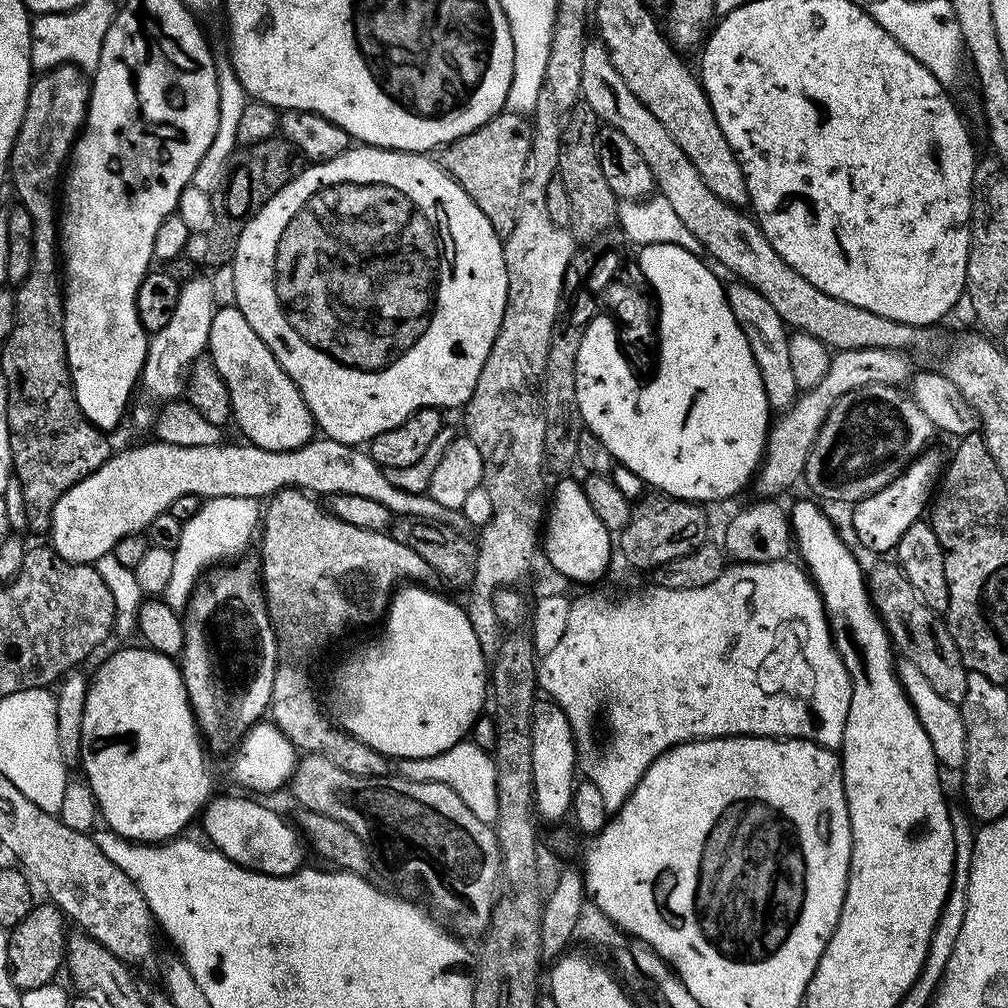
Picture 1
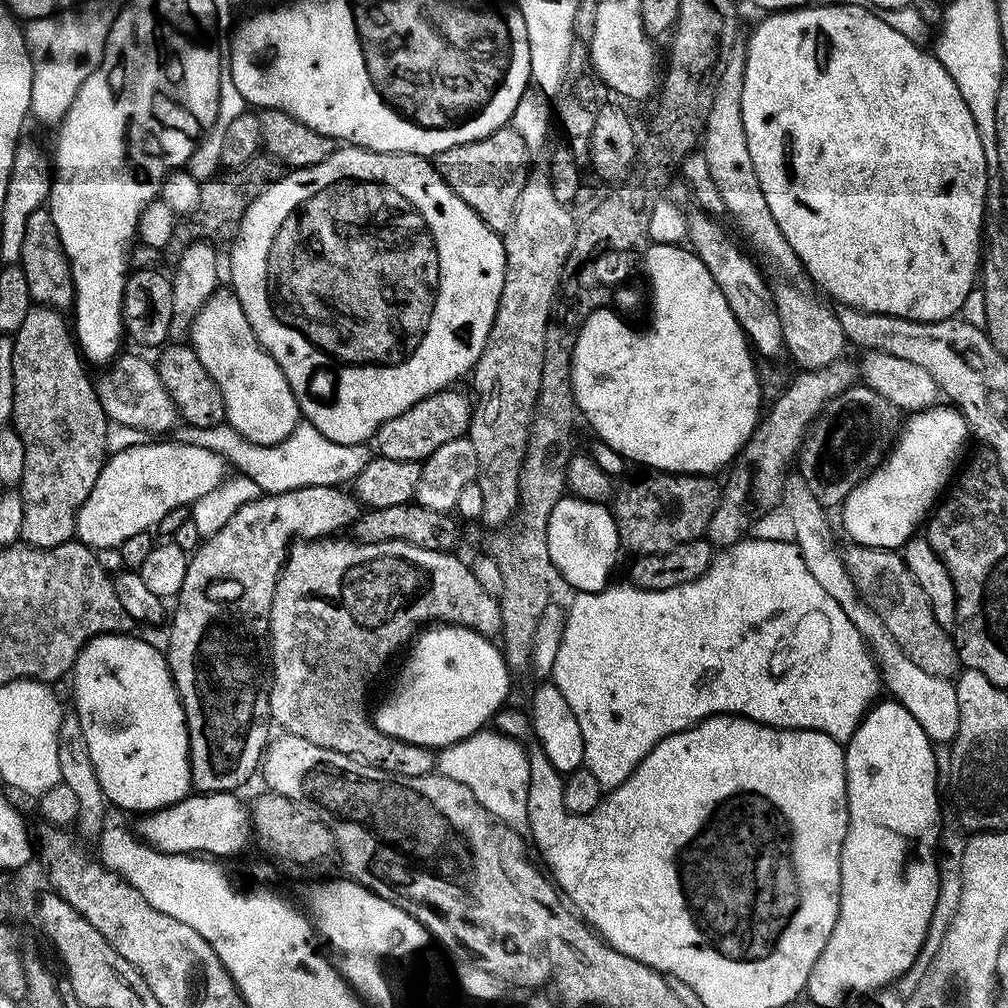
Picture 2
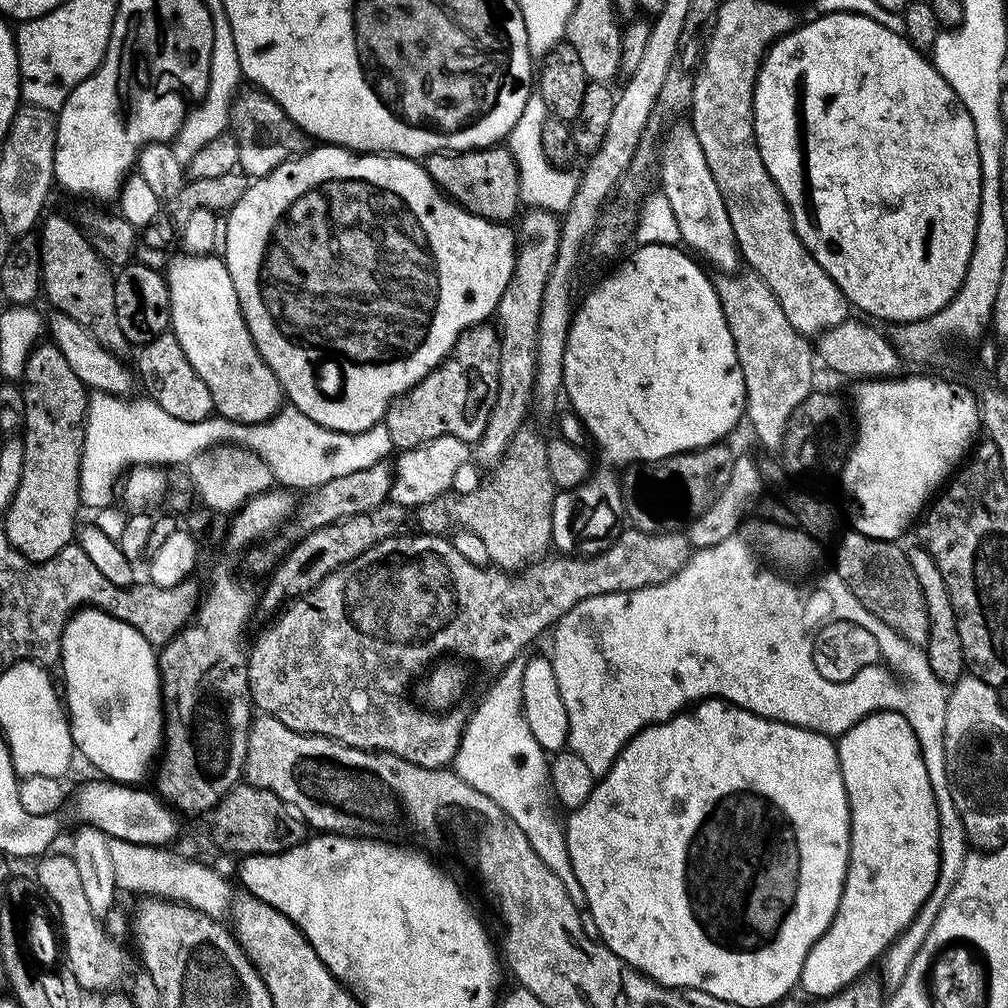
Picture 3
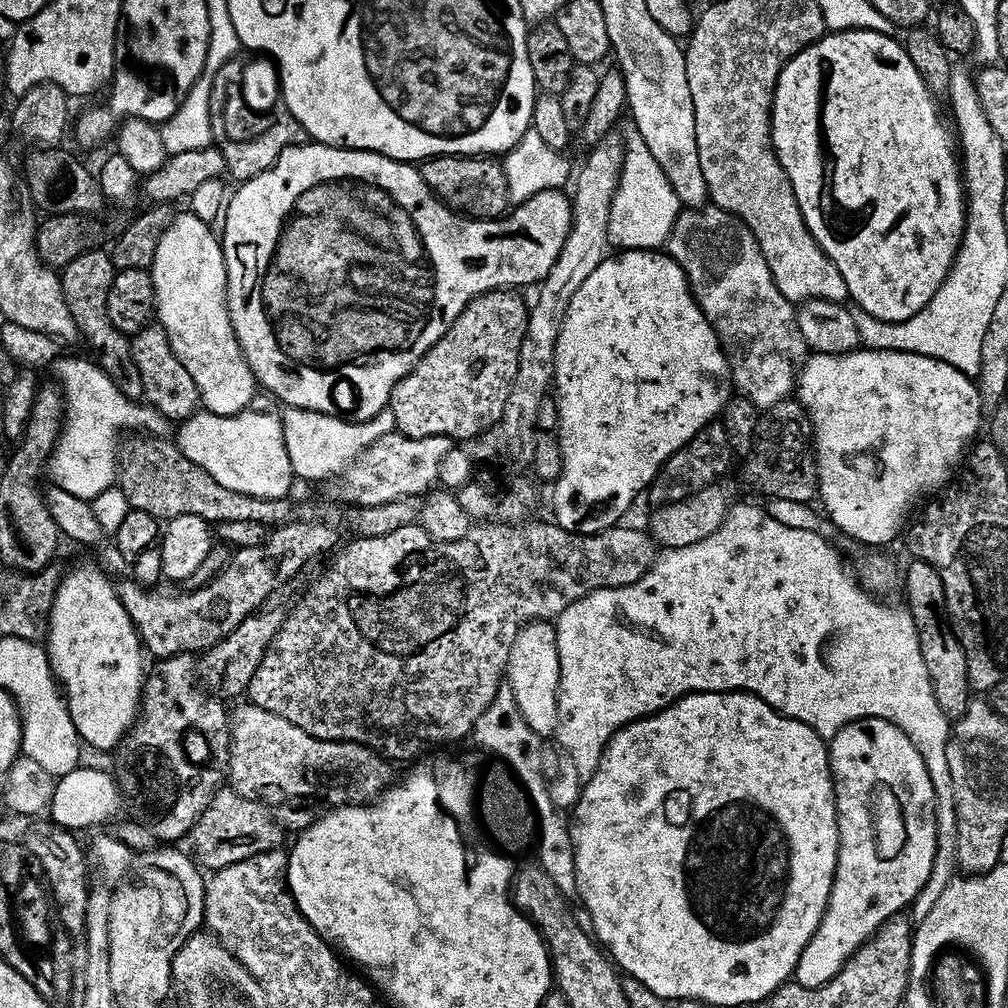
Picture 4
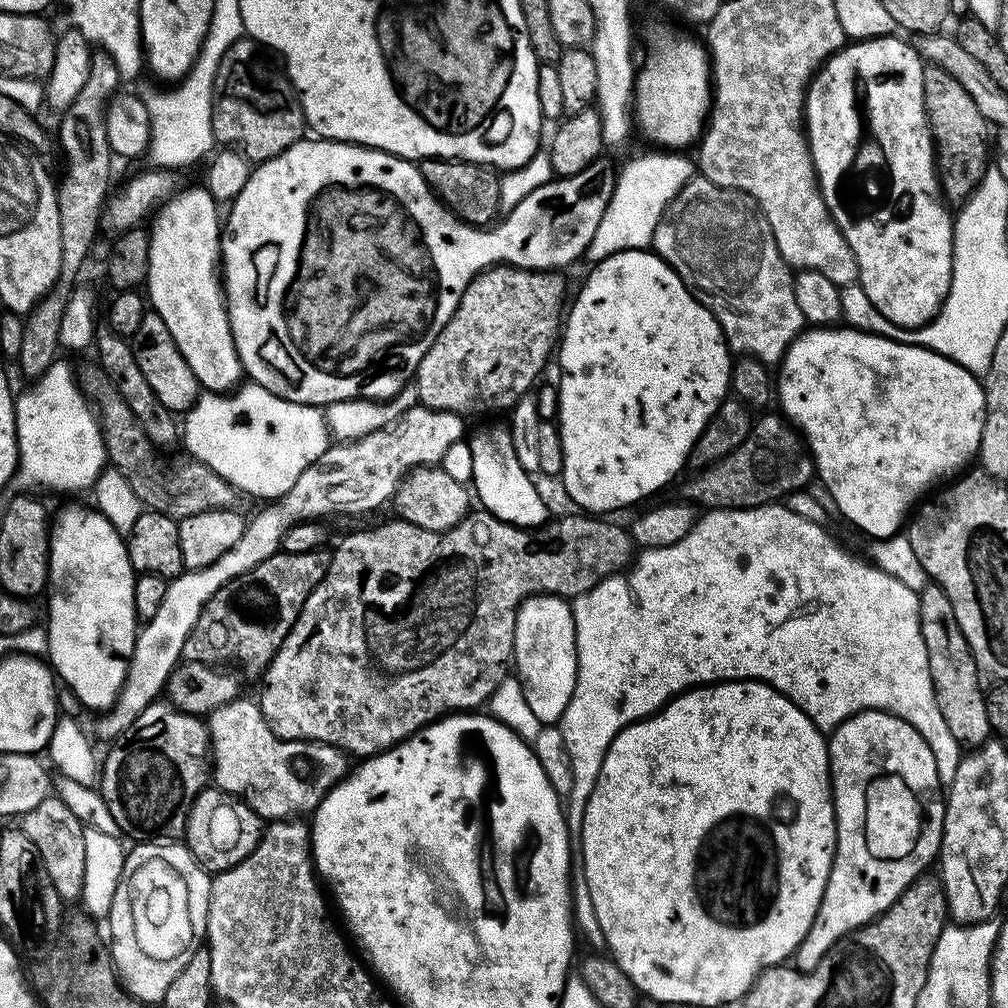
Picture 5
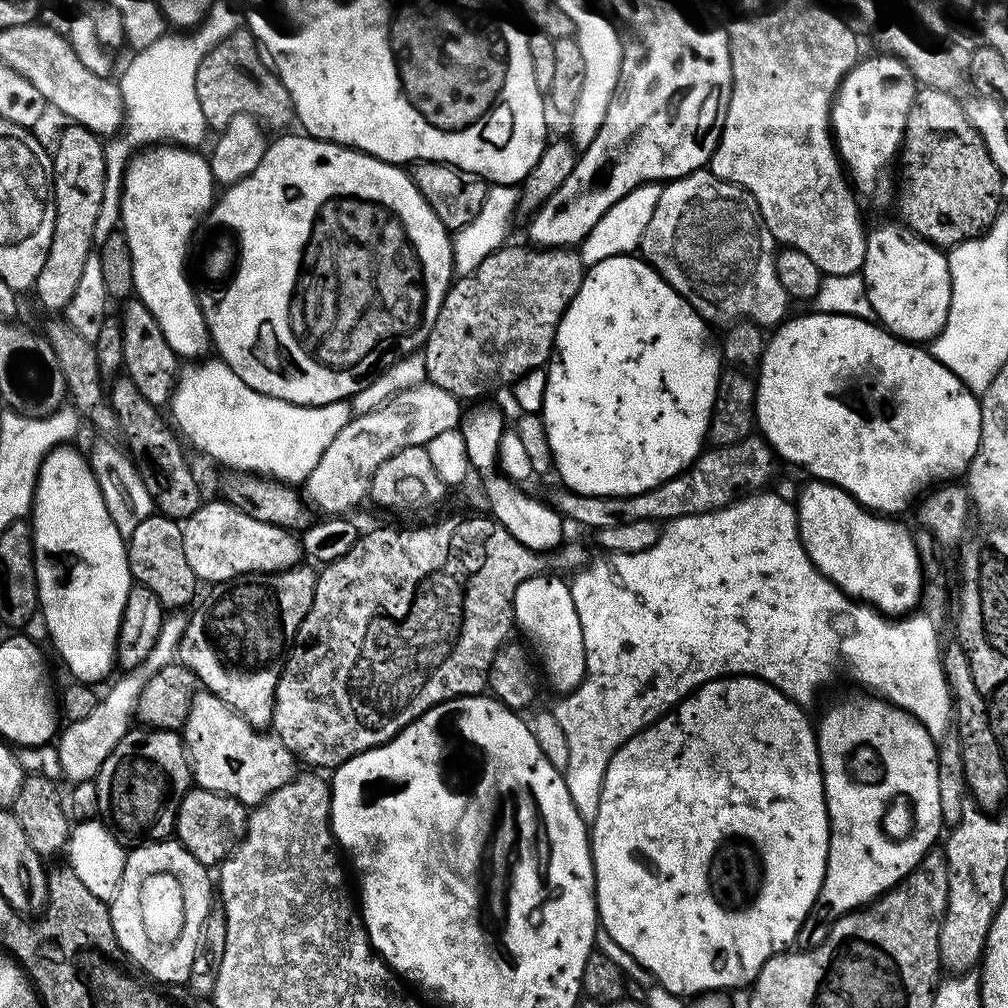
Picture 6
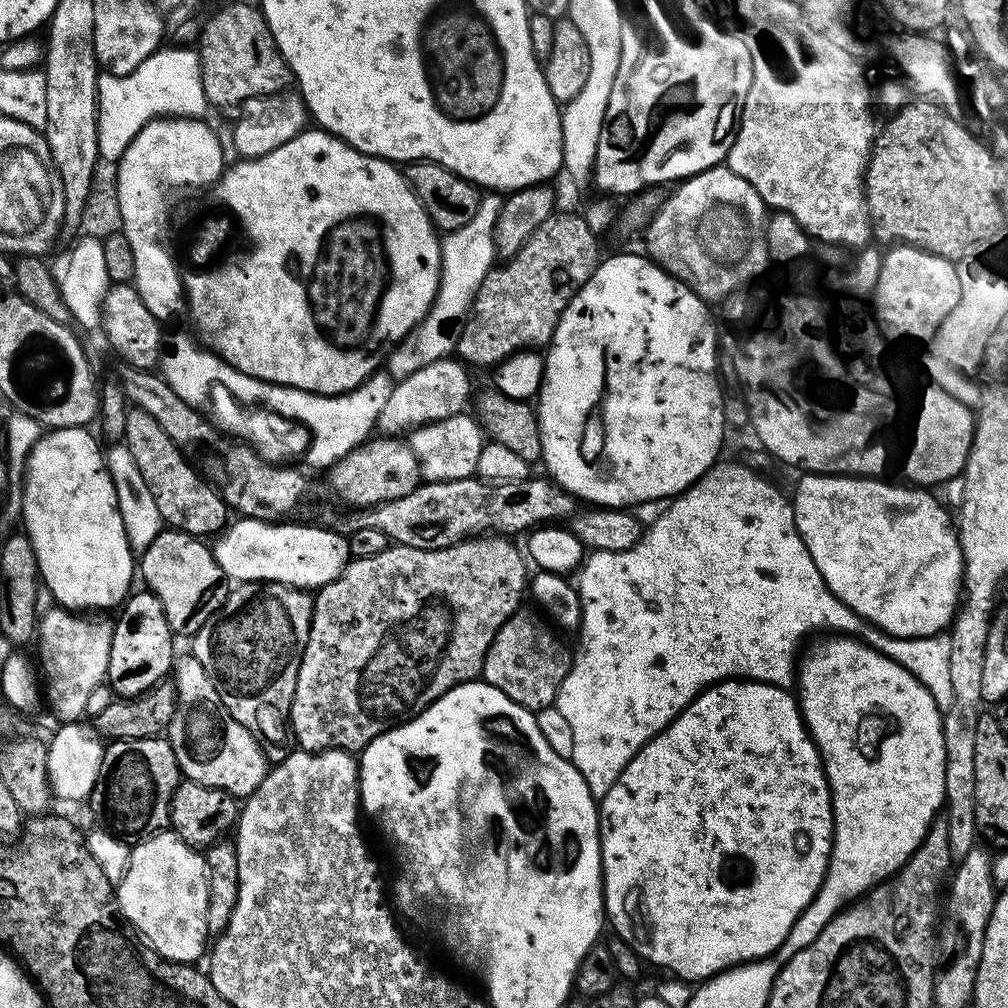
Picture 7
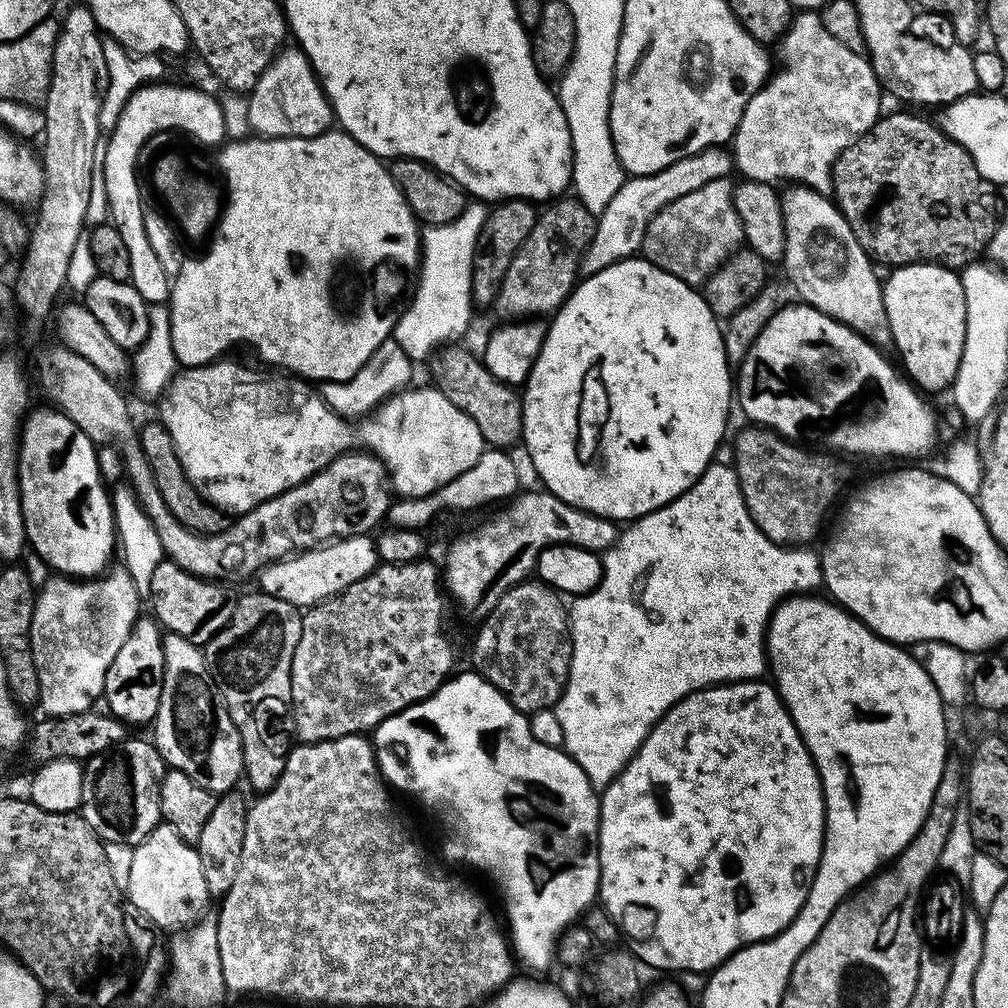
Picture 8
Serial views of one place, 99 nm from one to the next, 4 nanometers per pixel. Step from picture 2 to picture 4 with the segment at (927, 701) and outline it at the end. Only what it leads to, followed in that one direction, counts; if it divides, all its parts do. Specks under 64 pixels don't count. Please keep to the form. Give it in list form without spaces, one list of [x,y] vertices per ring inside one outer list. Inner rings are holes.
[[[685,207],[677,216],[672,233],[668,235],[666,252],[687,276],[696,303],[700,305],[708,323],[716,329],[720,347],[724,349],[724,359],[728,362],[731,383],[733,380],[740,391],[737,393],[758,410],[789,399],[796,383],[798,365],[809,355],[810,349],[796,329],[796,308],[793,301],[787,300],[772,281],[772,275],[752,231],[723,208]]]

